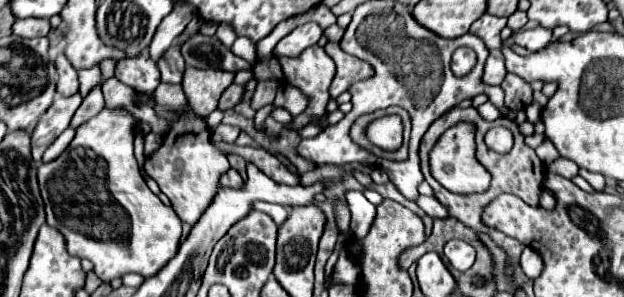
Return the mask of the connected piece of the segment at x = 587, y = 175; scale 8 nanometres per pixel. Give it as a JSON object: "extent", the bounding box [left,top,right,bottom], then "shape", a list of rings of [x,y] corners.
{"extent":[579,169,605,191],"shape":[[[579,169],[579,175],[581,175],[589,185],[593,185],[597,191],[603,191],[603,189],[605,189],[605,175],[601,175],[601,173],[591,173],[591,171],[587,171],[587,169]]]}

